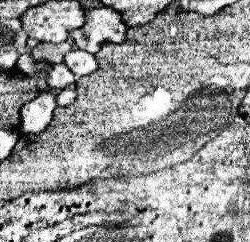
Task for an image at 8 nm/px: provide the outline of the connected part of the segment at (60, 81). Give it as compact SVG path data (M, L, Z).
M63 62L61 64L53 64L47 70L47 84L51 88L63 90L63 88L69 88L69 86L75 84L75 76L69 72L69 68Z

